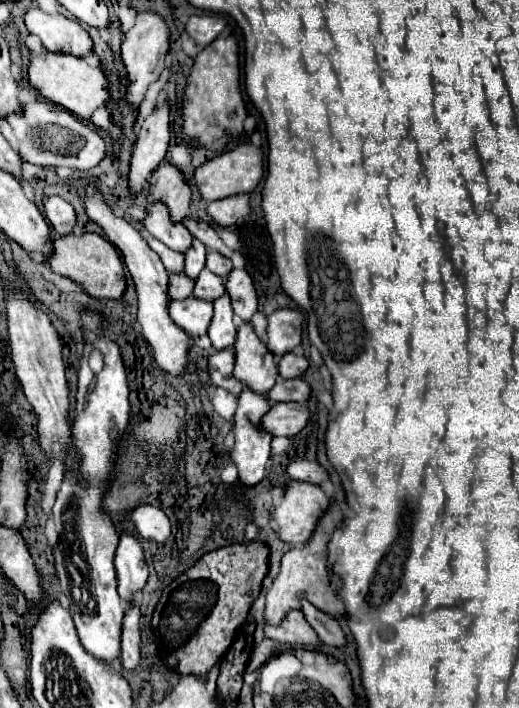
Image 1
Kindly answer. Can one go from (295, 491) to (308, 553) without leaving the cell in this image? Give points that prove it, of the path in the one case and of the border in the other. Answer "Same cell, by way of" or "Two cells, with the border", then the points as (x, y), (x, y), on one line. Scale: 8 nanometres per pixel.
Two cells, with the border (292, 549), (301, 547), (307, 543), (307, 540), (310, 540), (311, 534), (313, 534), (317, 527), (319, 518), (327, 511), (331, 500)

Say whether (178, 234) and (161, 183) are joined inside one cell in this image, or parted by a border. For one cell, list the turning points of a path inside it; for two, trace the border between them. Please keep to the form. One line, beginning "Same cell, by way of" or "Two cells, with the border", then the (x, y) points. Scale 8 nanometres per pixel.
Two cells, with the border (147, 208), (162, 202), (164, 207), (167, 207), (173, 224), (182, 223)

